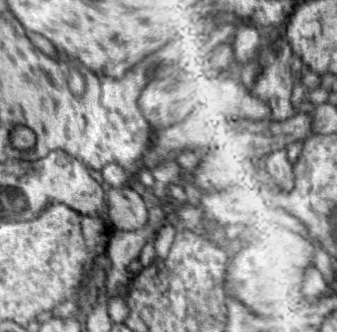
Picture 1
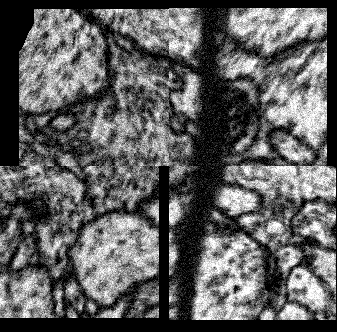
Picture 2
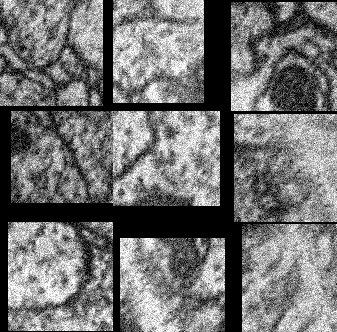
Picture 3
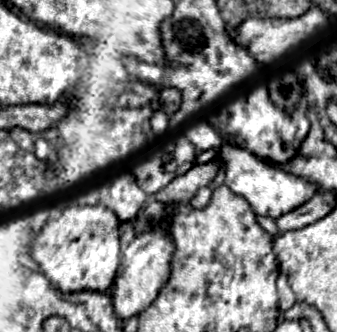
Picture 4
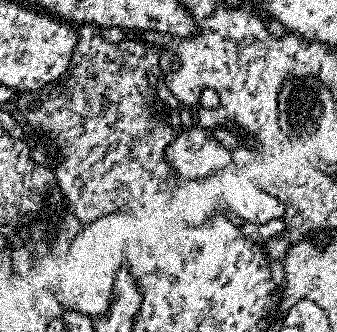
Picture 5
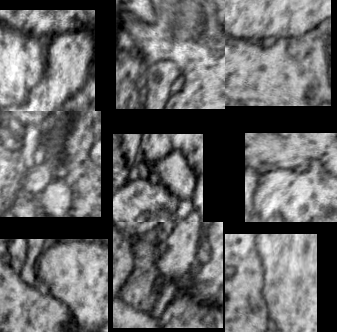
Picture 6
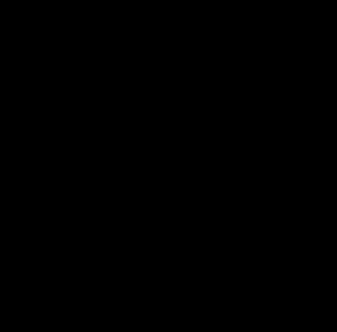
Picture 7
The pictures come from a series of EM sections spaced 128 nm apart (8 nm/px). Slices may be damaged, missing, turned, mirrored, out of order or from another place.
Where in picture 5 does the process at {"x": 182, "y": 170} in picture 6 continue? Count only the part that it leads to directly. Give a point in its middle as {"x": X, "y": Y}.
{"x": 228, "y": 141}

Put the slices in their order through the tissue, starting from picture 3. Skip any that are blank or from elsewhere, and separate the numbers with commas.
3, 2, 5, 4, 6, 1

